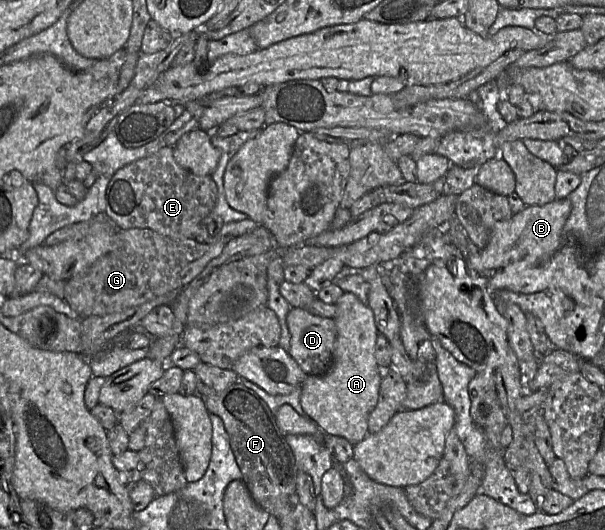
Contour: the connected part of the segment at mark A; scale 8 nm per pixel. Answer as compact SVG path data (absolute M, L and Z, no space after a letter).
M344 292L335 305L337 337L332 364L321 375L306 376L300 404L323 433L343 437L355 445L368 435L368 416L378 401L382 369L375 359L375 345L379 331L373 311L356 295Z

